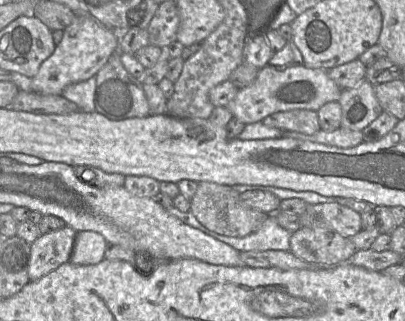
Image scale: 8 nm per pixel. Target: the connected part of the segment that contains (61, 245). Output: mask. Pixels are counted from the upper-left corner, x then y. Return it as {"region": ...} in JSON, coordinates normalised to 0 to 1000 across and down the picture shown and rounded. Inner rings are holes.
{"region":[[[173,704],[99,732],[74,760],[69,857],[89,875],[173,813],[190,723]]]}

